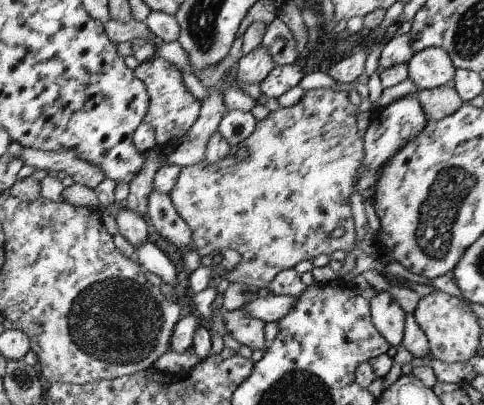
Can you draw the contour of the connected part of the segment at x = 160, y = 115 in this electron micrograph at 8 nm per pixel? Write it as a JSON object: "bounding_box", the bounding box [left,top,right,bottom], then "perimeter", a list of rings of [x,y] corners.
{"bounding_box":[133,56,201,146],"perimeter":[[[153,56],[146,63],[137,66],[133,72],[146,85],[149,107],[143,121],[154,127],[158,146],[183,138],[199,117],[201,102],[186,89],[179,68],[168,61],[168,58]]]}

